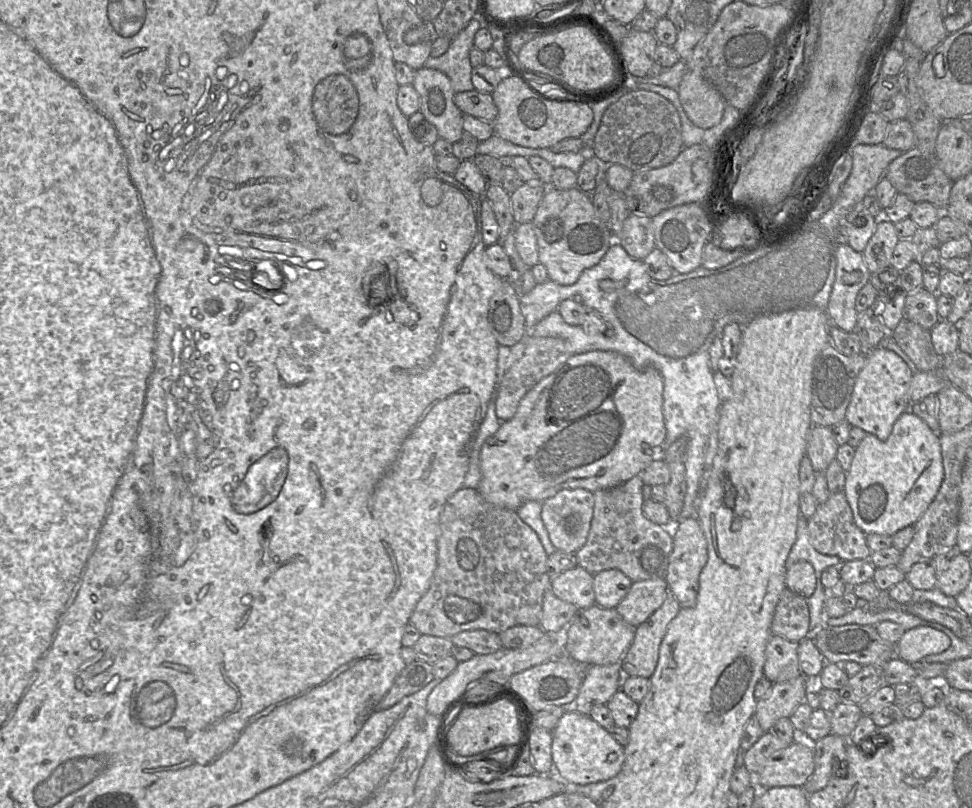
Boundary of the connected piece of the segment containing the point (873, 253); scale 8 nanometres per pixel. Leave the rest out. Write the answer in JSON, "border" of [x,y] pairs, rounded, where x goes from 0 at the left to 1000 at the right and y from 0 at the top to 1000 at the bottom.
{"border":[[[910,269],[903,272],[900,286],[887,312],[895,338],[905,338],[916,329],[918,313],[924,298],[921,277]]]}

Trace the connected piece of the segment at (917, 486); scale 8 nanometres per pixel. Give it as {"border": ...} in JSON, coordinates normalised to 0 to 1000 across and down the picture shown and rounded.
{"border":[[[937,502],[929,510],[919,526],[914,543],[904,545],[892,536],[880,554],[874,580],[870,584],[868,610],[877,630],[881,650],[890,661],[918,663],[923,657],[939,651],[954,631],[962,616],[971,589],[966,540],[943,514],[937,510]]]}

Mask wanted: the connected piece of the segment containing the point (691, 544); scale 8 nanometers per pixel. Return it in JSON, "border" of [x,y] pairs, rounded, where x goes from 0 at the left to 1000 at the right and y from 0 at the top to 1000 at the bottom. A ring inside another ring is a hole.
{"border":[[[717,640],[701,642],[692,653],[692,679],[684,710],[687,730],[701,751],[714,751],[719,728],[719,712],[728,692],[727,671]]]}

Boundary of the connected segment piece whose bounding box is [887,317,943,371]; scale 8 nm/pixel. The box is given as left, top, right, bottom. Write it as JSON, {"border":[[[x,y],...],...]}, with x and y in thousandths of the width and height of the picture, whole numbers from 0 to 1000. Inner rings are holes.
{"border":[[[929,392],[919,410],[913,410],[913,416],[921,421],[944,459],[961,458],[968,453],[970,441],[962,436],[957,408]]]}

